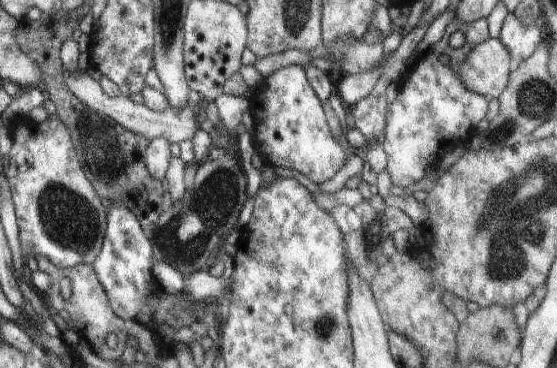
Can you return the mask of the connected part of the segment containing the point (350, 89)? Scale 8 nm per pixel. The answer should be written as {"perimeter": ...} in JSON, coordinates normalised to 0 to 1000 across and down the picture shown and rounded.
{"perimeter":[[[691,141],[684,152],[684,163],[677,163],[662,190],[652,190],[634,207],[619,201],[619,212],[605,234],[605,261],[612,266],[619,293],[637,288],[645,272],[652,272],[655,261],[662,261],[670,250],[673,228],[684,217],[702,152],[706,152],[706,141]]]}

